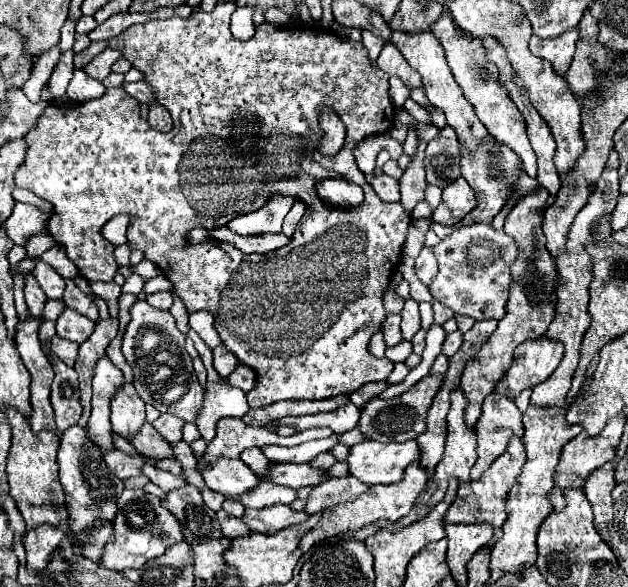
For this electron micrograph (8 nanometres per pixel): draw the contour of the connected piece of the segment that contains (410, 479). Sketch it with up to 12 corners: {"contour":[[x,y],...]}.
{"contour":[[420,463],[394,485],[372,485],[328,509],[300,541],[346,537],[378,519],[404,517],[428,477]]}

